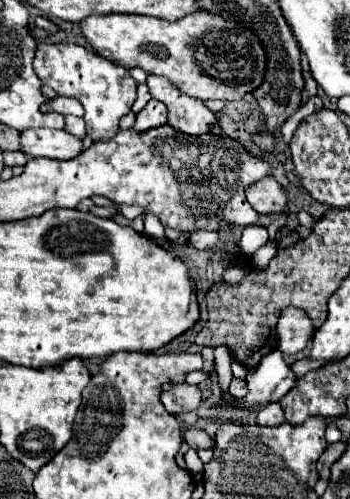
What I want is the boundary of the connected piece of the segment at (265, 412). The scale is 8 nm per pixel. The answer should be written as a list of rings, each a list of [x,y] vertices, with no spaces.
[[[270,403],[266,407],[262,407],[258,411],[258,417],[256,417],[256,423],[258,425],[264,425],[264,427],[276,427],[276,425],[282,425],[284,423],[284,411],[278,403]]]

